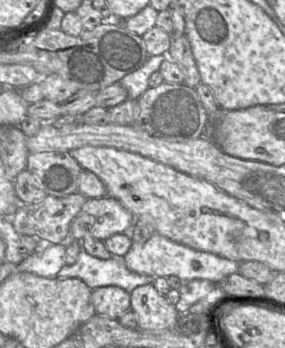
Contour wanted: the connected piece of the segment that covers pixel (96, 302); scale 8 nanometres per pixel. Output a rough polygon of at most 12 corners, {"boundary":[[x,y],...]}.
{"boundary":[[119,286],[92,290],[96,314],[118,320],[131,310]]}

